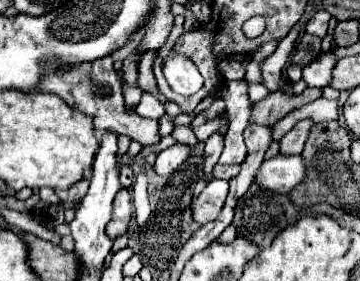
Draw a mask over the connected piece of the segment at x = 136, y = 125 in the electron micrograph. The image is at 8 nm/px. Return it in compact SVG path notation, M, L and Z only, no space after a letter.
M102 57L98 61L86 61L78 65L68 65L60 69L46 69L40 81L36 83L36 89L42 93L52 93L60 99L64 99L72 109L78 109L92 117L94 129L98 131L114 131L118 135L126 135L132 141L138 141L142 147L150 147L160 143L160 131L158 131L158 121L144 119L138 113L130 113L124 107L124 97L122 97L122 83L120 77L114 73L112 67L112 57Z

